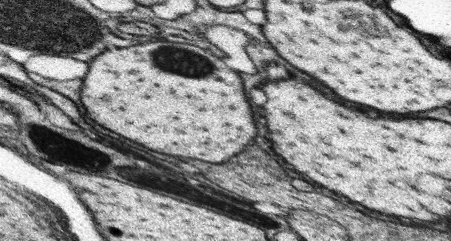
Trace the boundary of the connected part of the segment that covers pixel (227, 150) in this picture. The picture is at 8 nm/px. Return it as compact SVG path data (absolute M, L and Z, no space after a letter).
M157 41L97 55L89 65L89 75L85 77L81 89L81 103L87 115L101 127L119 133L125 139L175 157L191 157L207 163L217 163L243 151L243 147L257 135L257 125L251 115L251 105L243 93L241 77L223 65L219 57L215 57L215 69L203 77L187 77L165 71L155 65L155 51L163 47L165 41Z

